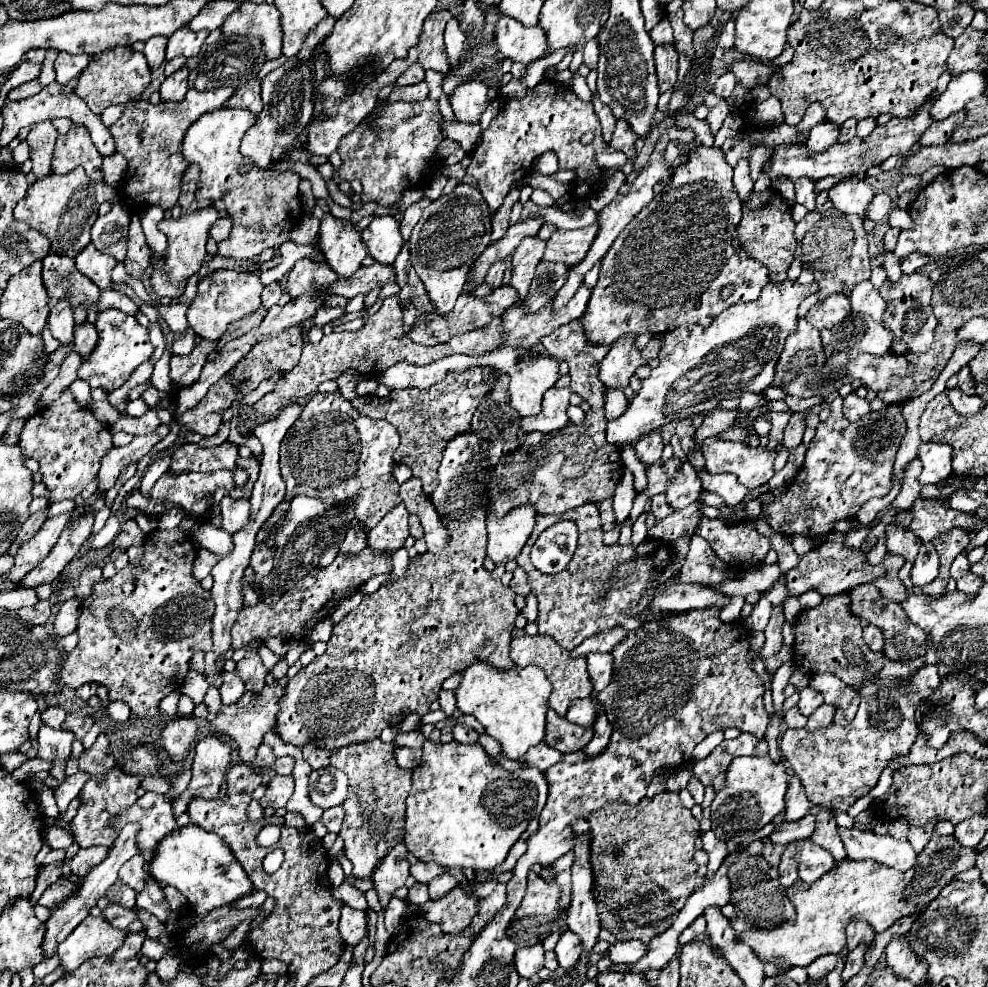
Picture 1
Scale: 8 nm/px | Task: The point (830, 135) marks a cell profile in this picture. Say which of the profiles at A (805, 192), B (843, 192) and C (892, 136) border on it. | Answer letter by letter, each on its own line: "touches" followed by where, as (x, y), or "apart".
A: apart
B: apart
C: touches (823, 150)

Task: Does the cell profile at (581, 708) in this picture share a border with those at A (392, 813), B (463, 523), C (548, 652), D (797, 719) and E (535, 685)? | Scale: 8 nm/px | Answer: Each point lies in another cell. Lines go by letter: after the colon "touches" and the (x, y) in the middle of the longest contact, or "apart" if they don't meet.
A: apart
B: apart
C: touches (576, 699)
D: apart
E: apart

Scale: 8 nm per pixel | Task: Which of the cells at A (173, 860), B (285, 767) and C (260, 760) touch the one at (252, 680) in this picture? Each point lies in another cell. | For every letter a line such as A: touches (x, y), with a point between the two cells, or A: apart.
A: apart
B: apart
C: apart

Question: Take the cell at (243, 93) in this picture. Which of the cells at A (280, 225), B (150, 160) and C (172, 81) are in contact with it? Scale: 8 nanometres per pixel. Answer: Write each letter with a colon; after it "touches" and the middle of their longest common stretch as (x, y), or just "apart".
A: touches (241, 108)
B: touches (229, 98)
C: apart

